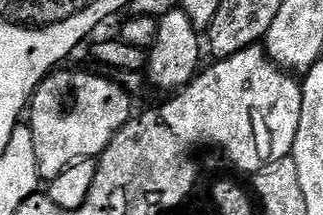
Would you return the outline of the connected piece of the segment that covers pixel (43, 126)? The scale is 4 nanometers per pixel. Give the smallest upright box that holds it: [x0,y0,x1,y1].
[28,69,132,181]

